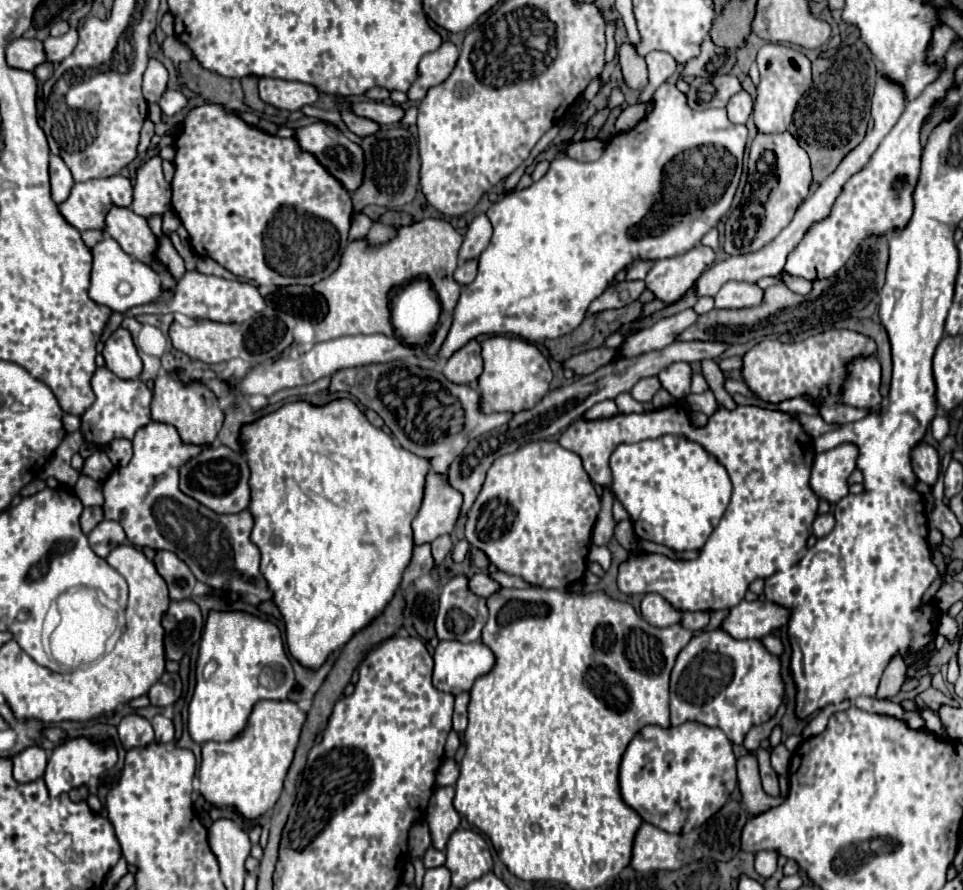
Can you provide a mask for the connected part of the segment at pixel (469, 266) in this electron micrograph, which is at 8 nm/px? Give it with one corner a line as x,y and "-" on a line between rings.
466,261
466,263
460,265
460,267
456,269
456,273
454,273
454,279
456,279
456,283
460,283
460,285
472,283
474,277
476,277
476,261

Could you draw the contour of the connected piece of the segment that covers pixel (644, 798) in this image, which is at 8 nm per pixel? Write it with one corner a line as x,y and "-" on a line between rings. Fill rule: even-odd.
682,723
678,727
644,725
628,743
620,763
620,793
628,807
632,807
642,821
668,831
668,833
690,833
718,813
732,791
736,789
736,757
730,739
716,727
702,723

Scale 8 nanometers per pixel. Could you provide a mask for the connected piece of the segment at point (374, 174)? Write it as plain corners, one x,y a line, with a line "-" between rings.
402,123
392,127
380,127
378,133
362,137
360,147
364,151
364,179
362,185
352,193
354,211
360,211
370,203
390,209
410,203
418,191
420,159
416,137
408,131
408,127

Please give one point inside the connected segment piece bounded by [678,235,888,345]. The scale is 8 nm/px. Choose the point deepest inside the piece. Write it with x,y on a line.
782,311

